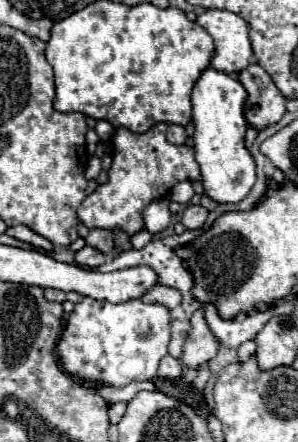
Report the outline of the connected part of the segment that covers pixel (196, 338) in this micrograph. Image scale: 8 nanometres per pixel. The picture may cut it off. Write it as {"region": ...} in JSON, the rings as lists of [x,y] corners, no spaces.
{"region":[[[196,310],[190,318],[192,322],[192,330],[186,338],[180,362],[188,368],[200,368],[202,364],[206,364],[210,358],[216,356],[220,342],[214,338],[214,334],[210,332],[206,320],[204,320],[204,310]]]}

